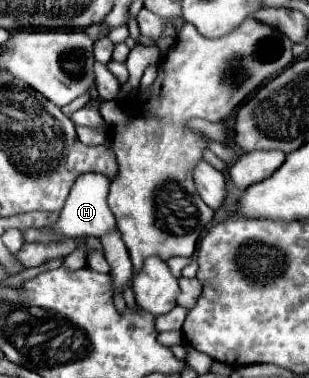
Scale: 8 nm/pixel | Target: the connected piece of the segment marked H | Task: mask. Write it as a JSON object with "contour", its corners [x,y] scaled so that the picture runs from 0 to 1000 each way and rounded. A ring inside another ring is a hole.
{"contour":[[[275,458],[259,463],[230,495],[230,511],[210,532],[210,548],[191,569],[191,579],[165,595],[165,606],[204,627],[333,627],[379,606],[372,574],[346,542],[346,505],[353,505],[350,468],[333,468],[324,458]]]}

